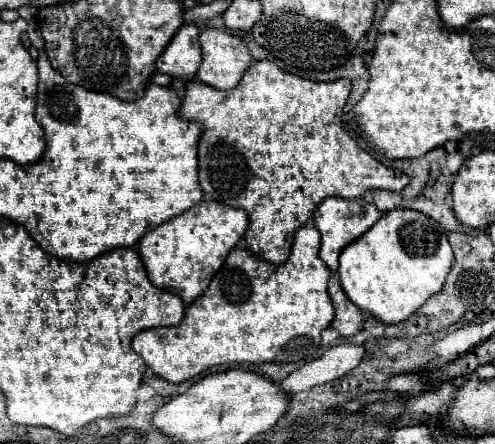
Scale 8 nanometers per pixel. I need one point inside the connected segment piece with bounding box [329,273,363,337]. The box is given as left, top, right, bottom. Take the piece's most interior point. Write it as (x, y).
(348, 319)

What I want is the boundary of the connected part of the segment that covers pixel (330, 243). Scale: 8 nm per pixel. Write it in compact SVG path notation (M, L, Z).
M329 197L329 199L325 199L317 207L315 217L313 217L315 219L315 227L321 233L321 251L319 251L319 257L325 261L325 265L331 271L337 271L341 251L349 243L353 243L355 239L359 239L369 227L373 227L379 217L381 217L381 213L377 211L377 207L373 203L367 203L361 197L357 197L357 199L337 199L337 197Z

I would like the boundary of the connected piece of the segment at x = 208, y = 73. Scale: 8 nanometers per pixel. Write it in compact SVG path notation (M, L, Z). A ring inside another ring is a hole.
M203 29L199 37L203 49L203 63L197 71L199 81L215 89L237 87L253 61L247 45L221 29Z

